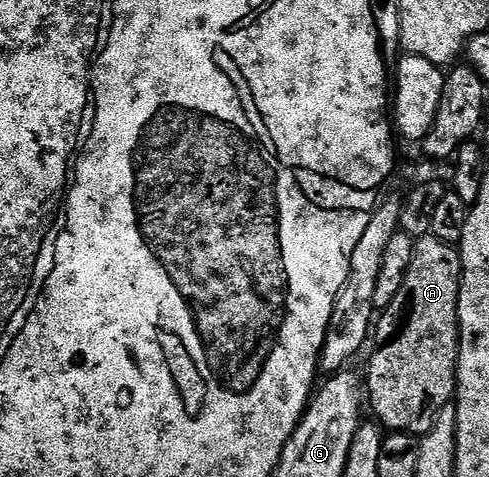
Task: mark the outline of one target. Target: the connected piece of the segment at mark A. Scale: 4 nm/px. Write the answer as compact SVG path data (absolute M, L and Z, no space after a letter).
M433 234L422 235L414 242L413 256L411 257L411 266L407 277L403 281L403 289L399 289L399 293L391 301L391 305L387 308L389 315L385 319L385 324L381 328L378 326L375 331L375 339L377 335L377 343L381 347L377 347L373 351L373 356L369 359L369 383L367 379L367 403L373 406L372 418L386 432L389 433L409 433L414 430L416 423L425 423L432 413L433 407L437 407L441 403L441 399L452 400L457 393L457 350L461 344L461 326L457 323L457 306L459 305L459 293L461 292L461 256L458 248L451 243L439 241Z

